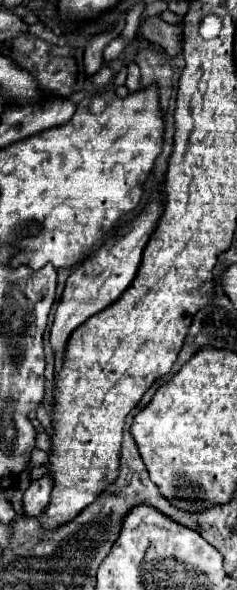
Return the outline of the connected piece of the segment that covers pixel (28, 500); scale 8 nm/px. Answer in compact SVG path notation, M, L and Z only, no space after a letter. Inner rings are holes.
M43 476L35 482L31 482L31 486L23 494L23 516L27 516L27 518L39 516L45 510L45 506L49 504L49 496L51 496L51 478L49 476Z

